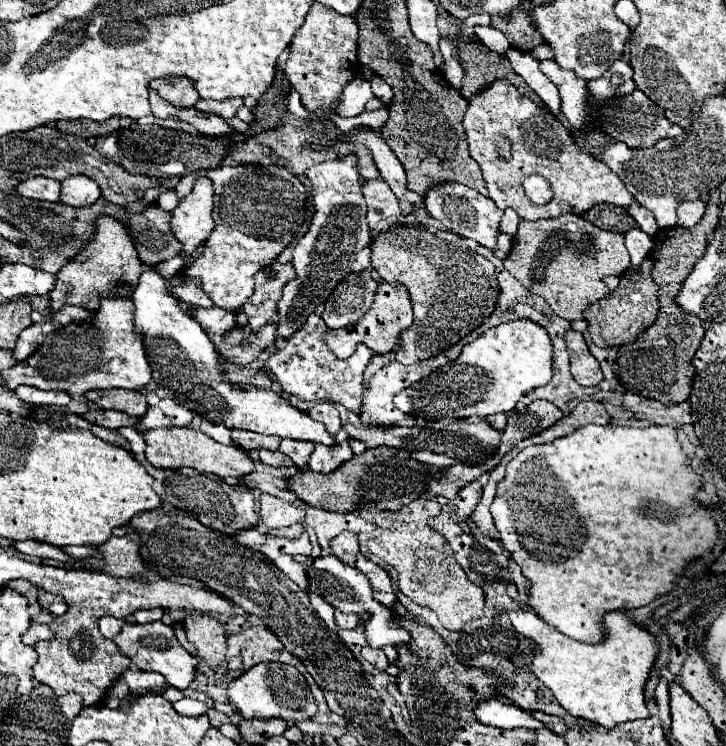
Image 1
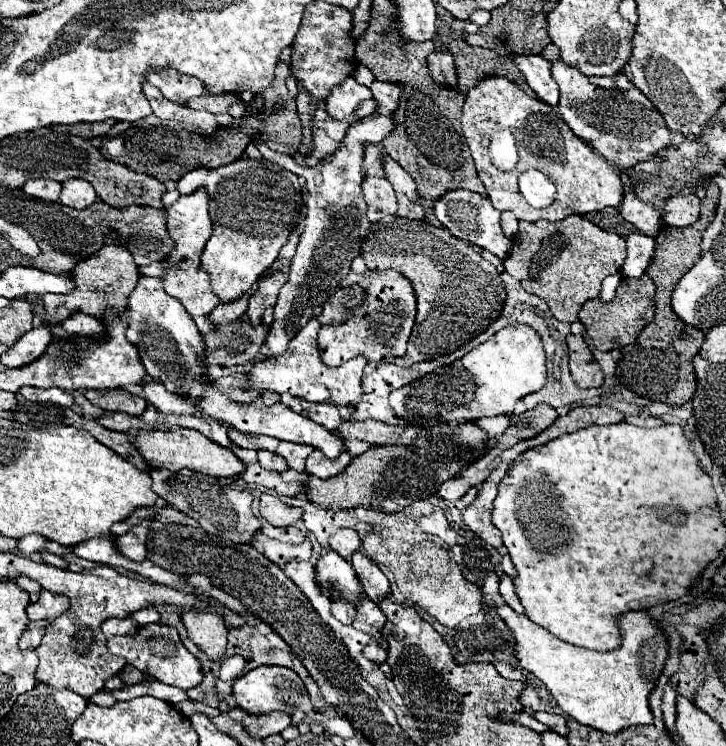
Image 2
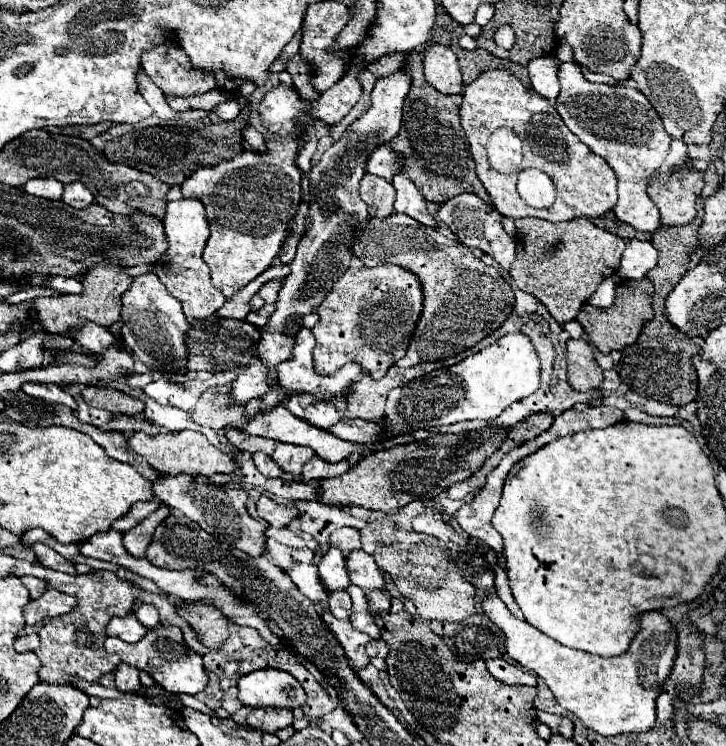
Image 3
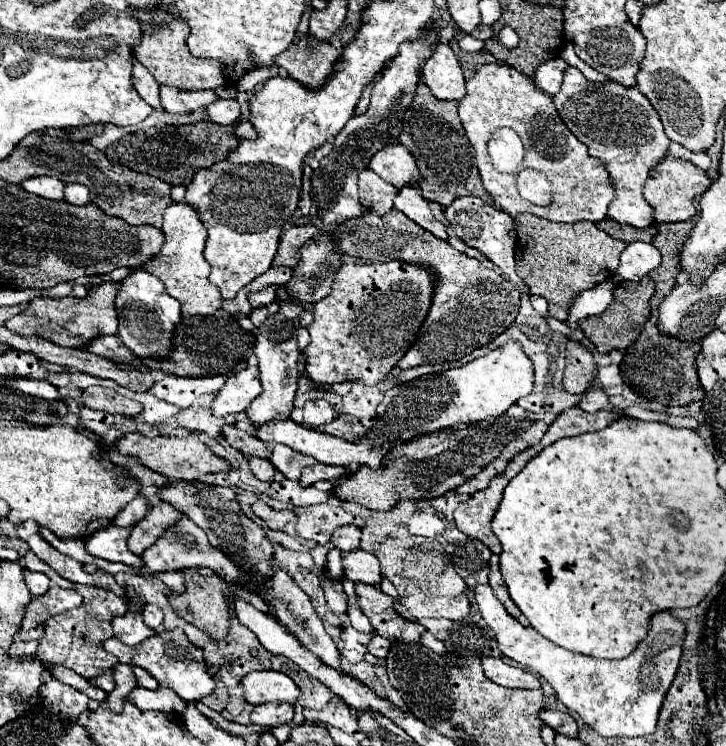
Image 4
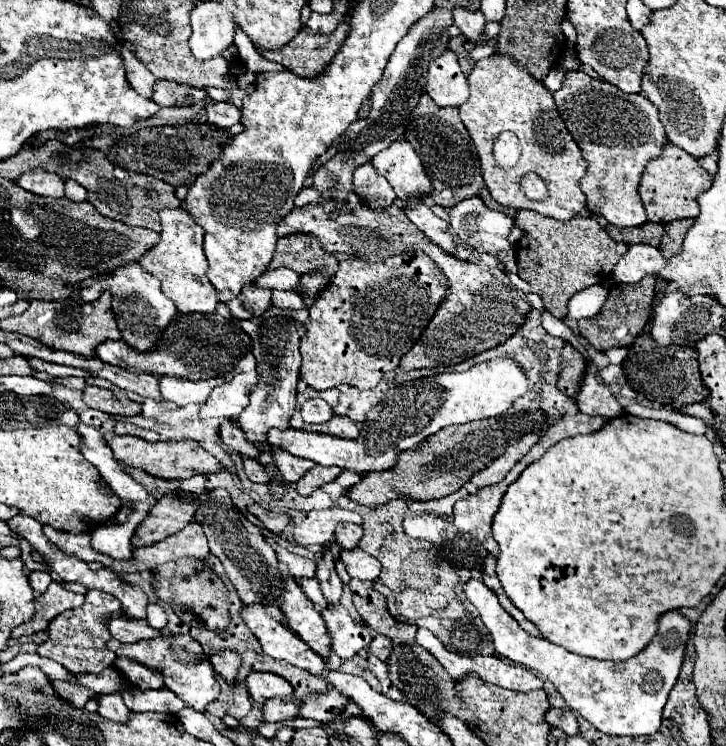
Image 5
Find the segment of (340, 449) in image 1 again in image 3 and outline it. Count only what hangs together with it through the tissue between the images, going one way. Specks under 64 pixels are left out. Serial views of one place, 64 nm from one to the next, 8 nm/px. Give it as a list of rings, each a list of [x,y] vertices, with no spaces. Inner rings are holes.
[[[314,456],[310,462],[304,464],[304,468],[302,468],[302,476],[308,478],[308,480],[336,478],[336,476],[342,476],[348,468],[350,468],[348,460],[342,460],[342,462],[336,462],[336,464],[328,464],[328,462],[322,460],[320,456]]]

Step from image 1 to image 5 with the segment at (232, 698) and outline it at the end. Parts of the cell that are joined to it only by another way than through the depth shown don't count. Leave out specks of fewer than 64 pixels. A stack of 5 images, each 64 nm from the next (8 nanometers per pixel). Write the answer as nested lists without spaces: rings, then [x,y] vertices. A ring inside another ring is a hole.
[[[250,672],[246,676],[246,688],[250,700],[258,704],[264,704],[270,698],[294,698],[292,684],[270,672]]]

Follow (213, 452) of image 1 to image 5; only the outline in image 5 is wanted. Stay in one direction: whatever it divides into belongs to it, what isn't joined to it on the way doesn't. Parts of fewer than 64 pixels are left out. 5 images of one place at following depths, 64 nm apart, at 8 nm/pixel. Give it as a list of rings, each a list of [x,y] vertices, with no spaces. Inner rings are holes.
[[[114,436],[108,440],[108,446],[114,452],[116,460],[126,462],[128,466],[140,468],[152,476],[158,478],[174,478],[174,480],[188,480],[196,474],[210,474],[210,472],[220,472],[222,466],[220,462],[208,454],[196,440],[178,440],[178,442],[146,442],[138,436]]]

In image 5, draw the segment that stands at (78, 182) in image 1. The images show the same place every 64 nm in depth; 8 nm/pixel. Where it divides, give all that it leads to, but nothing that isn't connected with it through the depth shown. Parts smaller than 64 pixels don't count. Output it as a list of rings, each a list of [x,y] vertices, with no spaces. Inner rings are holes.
[[[68,180],[66,182],[66,198],[72,202],[84,202],[88,198],[88,192],[84,186],[76,184],[74,180]]]

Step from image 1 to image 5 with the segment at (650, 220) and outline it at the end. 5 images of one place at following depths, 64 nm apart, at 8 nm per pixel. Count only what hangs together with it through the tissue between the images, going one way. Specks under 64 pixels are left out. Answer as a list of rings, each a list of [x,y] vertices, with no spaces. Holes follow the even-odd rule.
[[[580,70],[566,72],[562,88],[554,92],[554,102],[588,162],[588,172],[580,184],[586,192],[588,208],[620,228],[646,224],[646,210],[638,194],[640,178],[646,164],[660,156],[668,144],[664,126],[658,120],[658,108],[642,94],[622,92],[614,84],[594,80]]]

